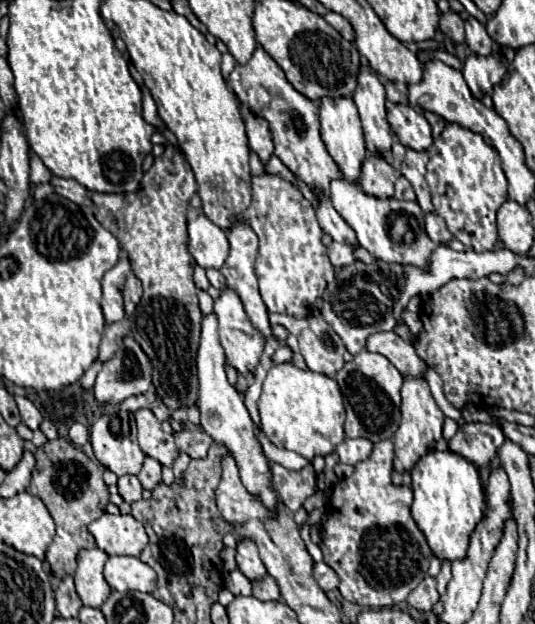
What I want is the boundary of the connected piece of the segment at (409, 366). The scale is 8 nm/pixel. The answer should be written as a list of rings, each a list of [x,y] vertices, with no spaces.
[[[394,331],[370,335],[366,349],[384,355],[404,377],[426,377],[426,361],[414,351],[412,343],[402,341]]]

